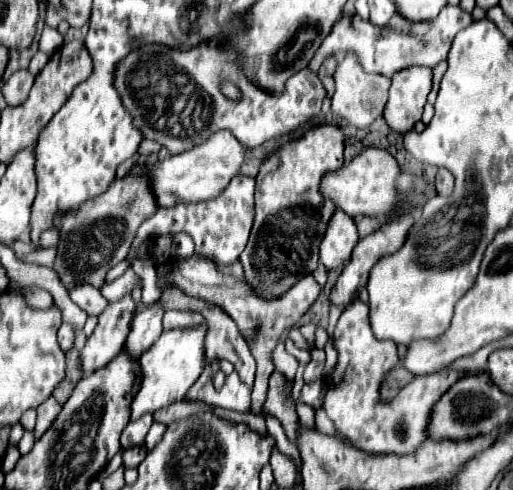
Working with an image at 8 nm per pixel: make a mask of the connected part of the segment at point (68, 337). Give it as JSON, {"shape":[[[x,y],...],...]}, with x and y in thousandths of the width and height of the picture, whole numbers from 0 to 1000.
{"shape":[[[119,661],[115,682],[111,682],[111,694],[115,694],[119,714],[123,718],[135,718],[142,710],[142,698],[146,698],[146,669],[138,661]]]}

